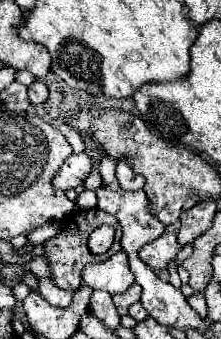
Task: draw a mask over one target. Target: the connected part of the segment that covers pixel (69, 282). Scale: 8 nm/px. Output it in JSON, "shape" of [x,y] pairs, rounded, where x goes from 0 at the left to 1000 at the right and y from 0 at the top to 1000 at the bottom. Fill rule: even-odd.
{"shape":[[[407,614],[407,619],[353,619],[353,625],[326,625],[317,643],[290,643],[281,655],[281,684],[199,714],[199,737],[208,737],[208,761],[226,767],[226,791],[235,791],[235,814],[244,814],[244,832],[253,844],[290,850],[290,855],[344,855],[371,832],[371,796],[389,779],[416,779],[416,773],[471,773],[480,761],[498,761],[507,749],[543,743],[543,696],[552,696],[552,667],[534,661],[534,649],[480,625],[452,625],[443,614]],[[452,661],[498,661],[525,673],[525,708],[507,720],[507,732],[480,743],[480,749],[452,749],[452,755],[425,755],[407,737],[398,737],[398,696],[416,690],[416,678],[434,678]]]}

